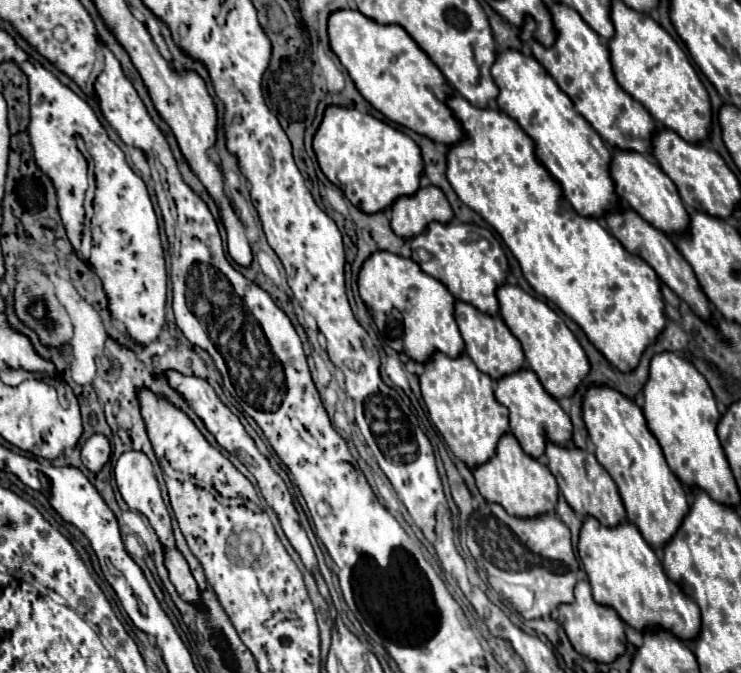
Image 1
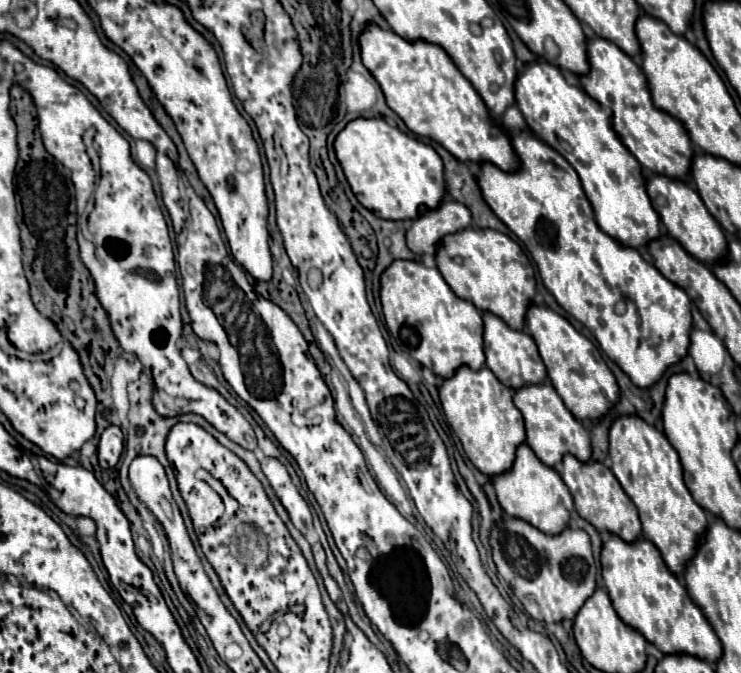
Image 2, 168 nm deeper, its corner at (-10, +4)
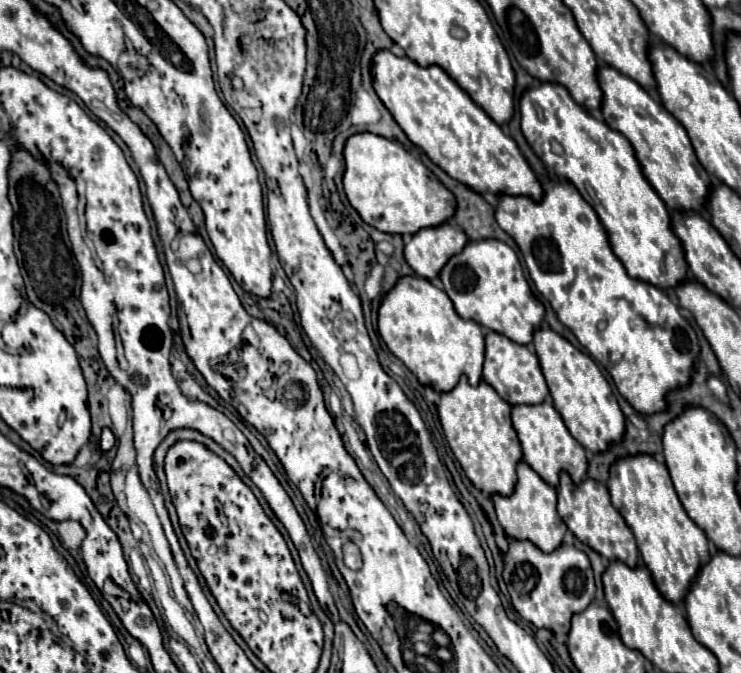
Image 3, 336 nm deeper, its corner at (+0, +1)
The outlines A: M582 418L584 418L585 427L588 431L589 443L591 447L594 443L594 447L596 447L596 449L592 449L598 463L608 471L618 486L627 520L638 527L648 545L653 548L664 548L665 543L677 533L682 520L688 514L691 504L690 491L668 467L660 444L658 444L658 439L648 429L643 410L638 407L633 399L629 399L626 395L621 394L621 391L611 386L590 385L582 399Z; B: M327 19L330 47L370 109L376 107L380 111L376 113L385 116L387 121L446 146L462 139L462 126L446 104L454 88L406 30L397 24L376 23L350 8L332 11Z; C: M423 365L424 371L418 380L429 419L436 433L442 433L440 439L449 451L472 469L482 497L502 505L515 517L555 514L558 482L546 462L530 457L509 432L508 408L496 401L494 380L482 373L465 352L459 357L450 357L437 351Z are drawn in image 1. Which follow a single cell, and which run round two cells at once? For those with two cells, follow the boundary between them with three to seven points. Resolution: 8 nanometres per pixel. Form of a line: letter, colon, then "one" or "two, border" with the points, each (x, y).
A: one
B: one
C: two, border (508, 432), (497, 441), (493, 453), (472, 469)

